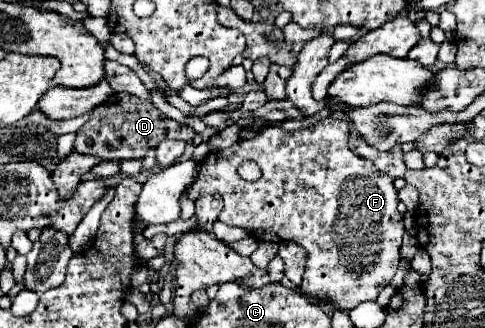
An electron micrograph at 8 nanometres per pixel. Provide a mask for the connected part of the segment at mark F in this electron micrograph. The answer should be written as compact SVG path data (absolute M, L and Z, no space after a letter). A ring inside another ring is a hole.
M324 118L320 122L316 122L312 128L302 128L302 130L296 130L296 132L284 132L280 128L266 128L264 132L256 134L254 138L250 140L238 140L234 146L230 148L224 148L224 150L218 150L218 152L210 152L204 162L200 164L200 172L198 172L198 178L194 180L194 184L186 190L186 196L190 200L198 200L200 196L204 194L214 194L214 192L220 192L222 200L224 200L224 210L220 212L220 222L228 224L228 226L238 226L238 228L244 228L248 230L252 236L256 236L258 240L264 240L264 242L282 242L282 240L292 240L296 244L300 244L304 250L306 250L306 272L304 272L304 280L298 288L300 294L306 294L310 298L316 298L320 302L330 302L334 306L334 310L352 310L356 308L360 302L366 302L366 300L376 300L380 290L384 286L390 284L390 280L394 278L398 266L400 266L400 246L402 246L402 236L404 236L404 218L402 214L396 210L398 206L398 192L392 184L392 178L384 176L382 172L376 172L374 164L370 160L364 160L364 158L356 158L356 154L348 148L348 134L350 134L350 126L348 122L344 120L334 120L334 118ZM244 160L254 160L260 170L262 170L262 178L256 180L256 182L246 182L238 176L238 166L244 162Z

